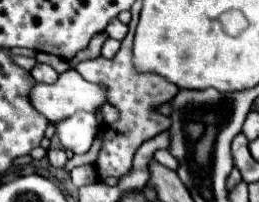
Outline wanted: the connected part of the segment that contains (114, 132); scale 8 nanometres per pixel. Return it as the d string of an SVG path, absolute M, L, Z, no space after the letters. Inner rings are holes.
M131 18L129 22L129 34L125 36L125 40L121 42L121 50L117 52L115 58L93 58L93 60L85 60L79 62L75 66L75 70L89 82L97 82L97 84L105 84L109 88L109 104L117 106L121 112L121 118L115 124L106 124L103 131L105 142L103 148L99 152L99 158L95 162L97 174L99 178L103 176L115 176L121 178L123 174L129 172L131 168L131 158L135 154L135 150L147 140L157 136L159 132L167 130L169 120L165 116L155 114L151 108L165 104L171 100L171 96L175 96L175 92L179 90L175 84L171 84L169 80L165 80L163 76L155 74L155 72L137 72L133 66L133 36L135 36L135 24L139 18Z

